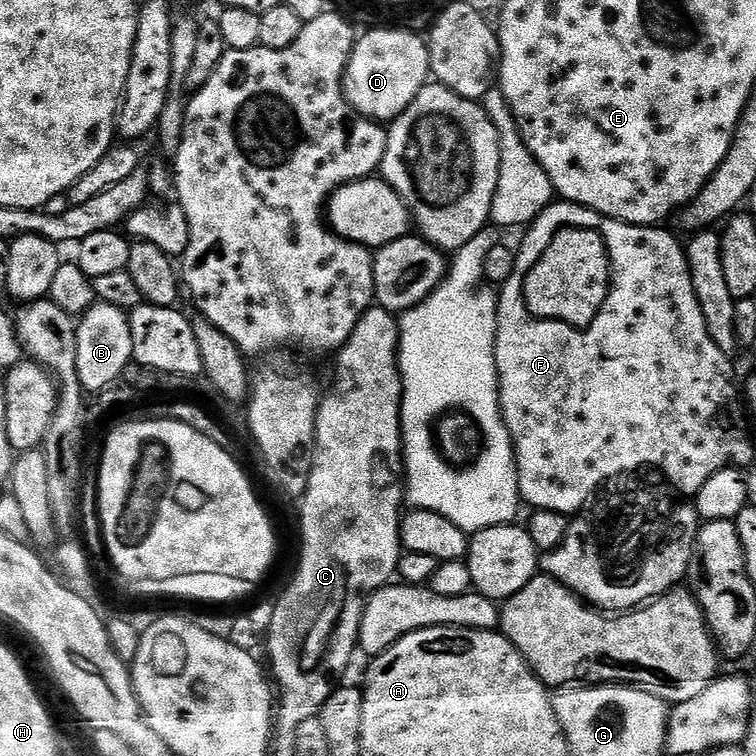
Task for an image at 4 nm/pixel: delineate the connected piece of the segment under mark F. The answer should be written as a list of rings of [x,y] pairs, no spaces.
[[[553,202],[540,213],[538,217],[531,223],[530,227],[525,231],[522,239],[519,241],[518,246],[548,246],[550,242],[550,236],[554,232],[554,228],[562,228],[562,224],[580,224],[580,226],[598,226],[604,230],[604,260],[606,260],[606,291],[603,300],[600,301],[598,307],[600,309],[599,314],[594,314],[594,322],[590,322],[586,326],[574,326],[574,322],[570,322],[570,318],[561,316],[559,314],[550,314],[549,316],[542,316],[542,314],[536,314],[532,312],[530,308],[530,300],[528,300],[528,284],[520,284],[522,280],[522,274],[524,274],[524,268],[514,266],[514,274],[510,274],[510,278],[499,289],[498,303],[496,306],[496,374],[500,382],[500,411],[504,413],[504,421],[508,427],[508,433],[512,435],[512,447],[516,449],[516,477],[518,478],[518,486],[520,487],[520,499],[525,505],[529,504],[529,509],[542,511],[554,511],[561,512],[563,514],[576,514],[580,509],[584,507],[584,503],[590,498],[590,494],[596,487],[601,484],[603,480],[610,480],[613,476],[621,476],[623,472],[635,472],[637,470],[644,470],[649,464],[652,468],[661,468],[665,472],[663,475],[666,477],[667,483],[671,485],[677,493],[685,492],[685,497],[695,497],[696,493],[702,490],[702,486],[706,486],[706,482],[710,482],[710,478],[714,478],[714,474],[718,474],[723,468],[736,465],[736,466],[748,466],[753,463],[752,460],[752,440],[748,437],[748,428],[744,425],[746,423],[746,412],[742,407],[742,392],[738,387],[736,388],[736,372],[732,369],[733,361],[730,357],[718,350],[718,346],[710,338],[708,333],[708,327],[706,326],[706,318],[702,318],[702,306],[698,302],[698,298],[694,294],[694,282],[692,281],[692,275],[688,273],[688,258],[685,249],[682,244],[679,244],[674,237],[668,232],[663,232],[663,227],[660,226],[645,226],[643,224],[623,224],[621,220],[612,220],[609,216],[600,216],[596,212],[592,212],[589,208],[584,208],[580,204],[573,204],[571,202]]]

